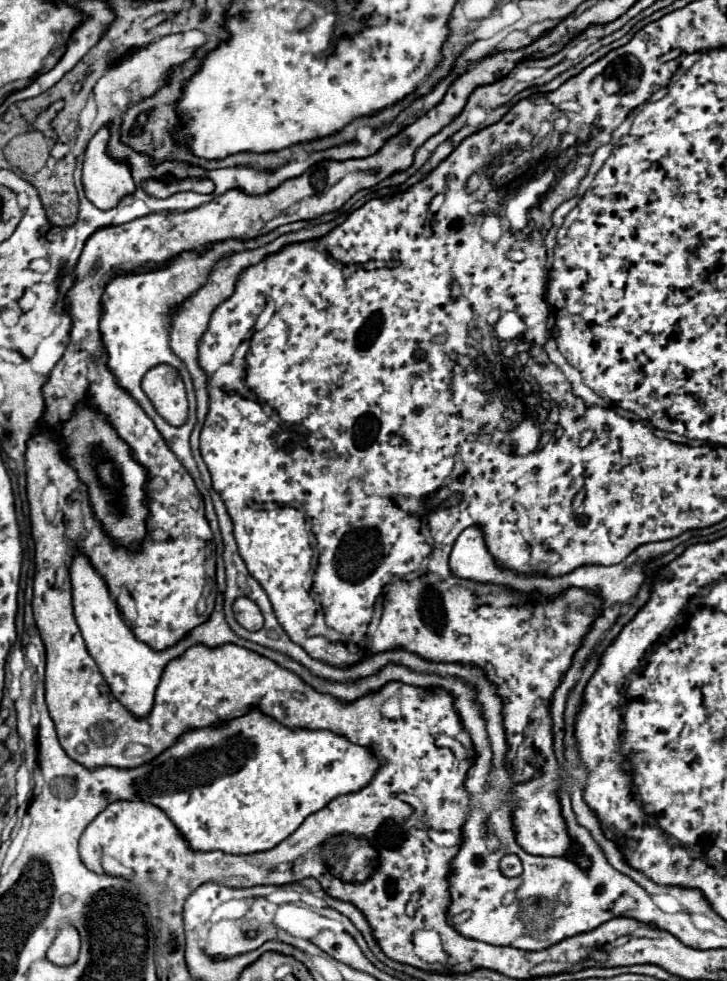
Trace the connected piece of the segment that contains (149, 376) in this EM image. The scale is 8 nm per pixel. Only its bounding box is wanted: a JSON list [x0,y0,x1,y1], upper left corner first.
[141,365,189,427]

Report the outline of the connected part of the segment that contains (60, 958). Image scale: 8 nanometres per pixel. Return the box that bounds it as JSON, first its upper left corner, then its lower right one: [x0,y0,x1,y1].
[47,925,79,965]

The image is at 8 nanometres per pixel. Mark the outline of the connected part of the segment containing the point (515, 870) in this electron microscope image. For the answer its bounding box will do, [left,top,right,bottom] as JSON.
[499,853,523,877]

